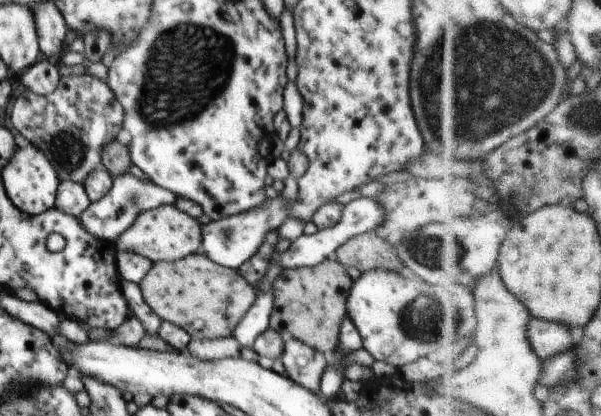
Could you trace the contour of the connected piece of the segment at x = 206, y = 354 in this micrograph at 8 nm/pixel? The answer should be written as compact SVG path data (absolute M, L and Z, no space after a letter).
M233 337L218 339L196 339L189 341L187 350L203 360L223 360L224 358L240 358L241 346Z

